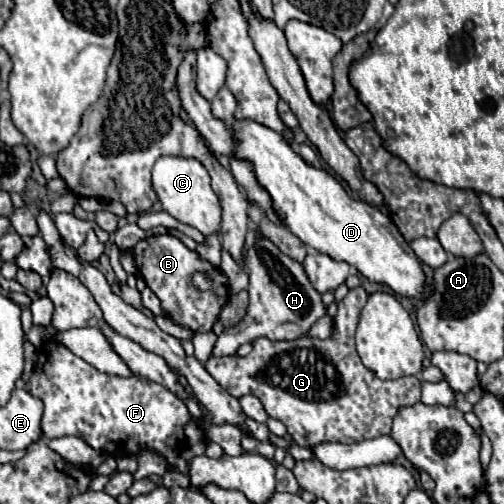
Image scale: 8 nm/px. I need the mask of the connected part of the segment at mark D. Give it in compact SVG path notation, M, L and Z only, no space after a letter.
M251 120L233 122L237 156L255 166L259 184L271 194L275 210L283 216L283 224L307 246L357 268L367 280L389 286L403 298L419 298L425 290L425 272L407 244L395 230L391 218L379 208L353 200L345 188L325 170L305 164L281 134Z

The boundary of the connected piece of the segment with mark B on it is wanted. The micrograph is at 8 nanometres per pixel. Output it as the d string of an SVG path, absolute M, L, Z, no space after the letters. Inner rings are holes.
M153 236L149 240L139 242L133 248L135 264L145 280L145 284L157 294L163 310L177 324L189 326L193 332L207 332L217 322L223 304L227 302L227 278L213 268L209 262L201 260L197 252L189 250L175 236ZM203 272L209 276L213 286L209 290L199 290L193 286L193 274Z

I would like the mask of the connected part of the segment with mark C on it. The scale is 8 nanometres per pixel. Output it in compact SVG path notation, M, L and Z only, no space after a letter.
M161 156L153 166L153 188L163 204L163 210L181 224L197 228L203 236L221 230L221 204L211 188L211 178L205 166L193 158Z

